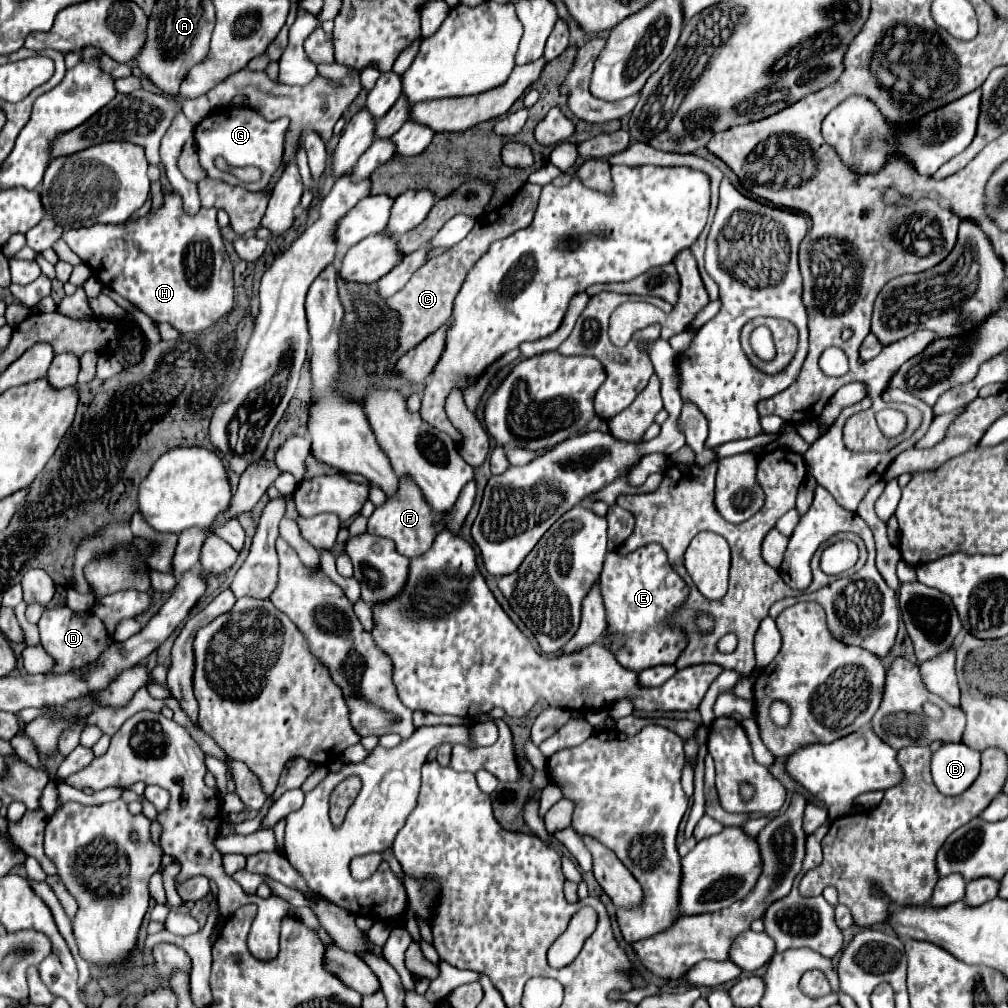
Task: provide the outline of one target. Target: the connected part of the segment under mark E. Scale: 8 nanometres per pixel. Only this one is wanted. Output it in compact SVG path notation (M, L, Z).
M648 545L626 557L608 553L600 575L600 585L610 631L606 645L618 663L632 671L674 663L686 647L686 637L678 629L670 629L666 625L666 617L674 613L676 607L688 597L688 587L672 571L664 549L660 545Z

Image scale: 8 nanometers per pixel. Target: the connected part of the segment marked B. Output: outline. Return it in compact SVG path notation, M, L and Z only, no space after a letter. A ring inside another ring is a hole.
M942 743L932 755L934 785L944 795L964 793L980 775L980 753L964 743Z

